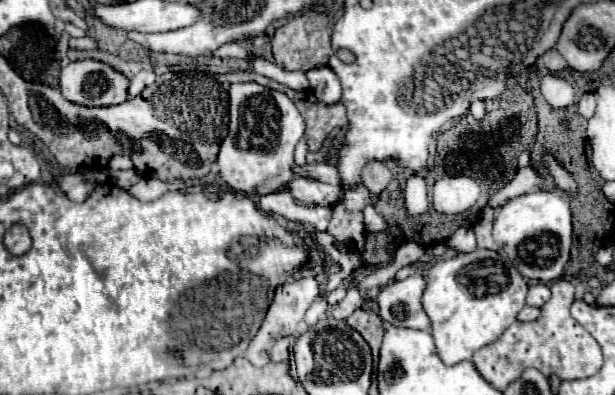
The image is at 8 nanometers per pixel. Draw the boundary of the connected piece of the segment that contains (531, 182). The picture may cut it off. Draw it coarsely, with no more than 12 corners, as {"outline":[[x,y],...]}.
{"outline":[[532,165],[516,177],[488,205],[498,207],[512,197],[542,189],[544,177]]}

